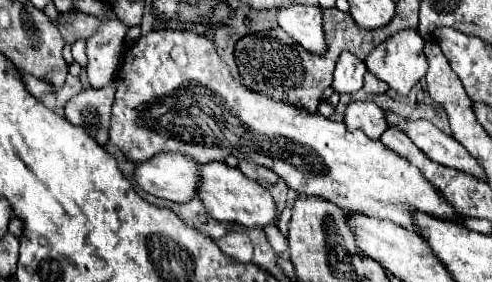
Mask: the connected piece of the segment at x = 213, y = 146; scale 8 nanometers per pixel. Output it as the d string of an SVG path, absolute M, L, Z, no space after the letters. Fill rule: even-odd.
M188 30L150 32L148 36L138 38L124 52L124 62L116 76L110 144L118 146L132 162L150 160L158 152L180 152L192 156L200 164L224 160L226 156L252 160L274 170L298 194L322 196L348 212L362 212L364 216L390 220L402 228L410 228L412 232L418 232L416 212L464 226L462 216L454 206L450 206L444 194L398 152L386 148L380 140L368 138L362 130L350 132L342 122L332 122L320 114L308 114L290 104L248 92L248 88L234 82L228 66L216 54L214 42Z

